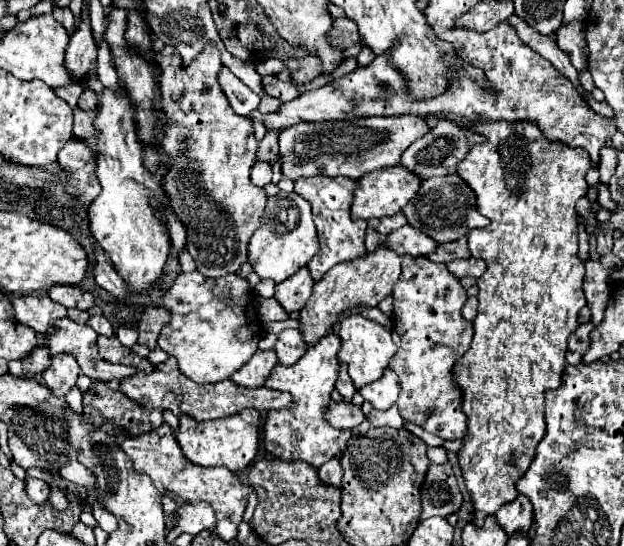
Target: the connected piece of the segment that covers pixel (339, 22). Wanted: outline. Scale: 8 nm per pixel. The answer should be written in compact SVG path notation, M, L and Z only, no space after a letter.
M347 17L333 19L331 31L329 31L331 45L337 45L341 49L349 49L349 47L357 45L357 41L359 41L359 33L357 33L357 27L353 25L353 21L349 21Z

